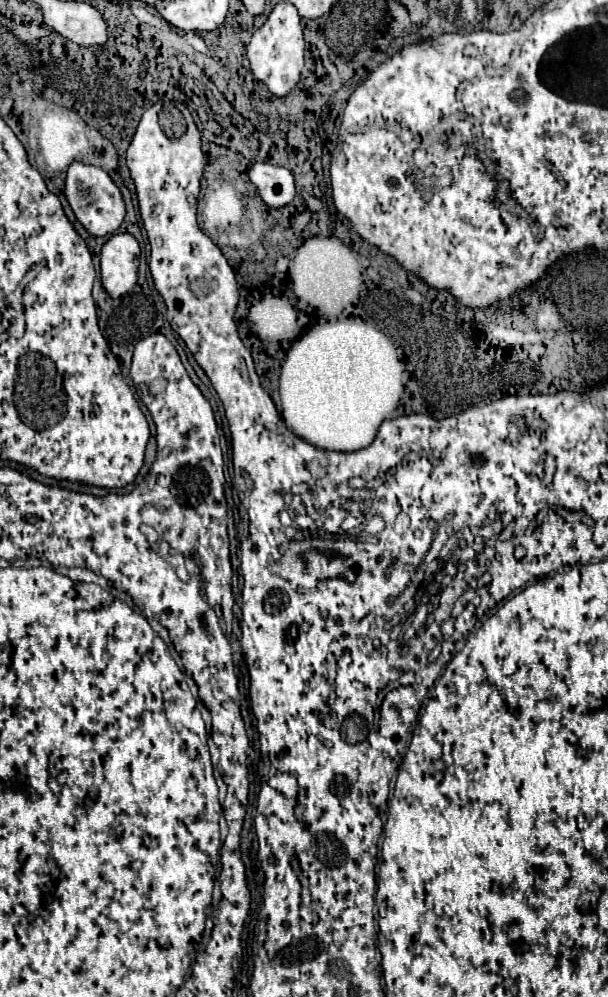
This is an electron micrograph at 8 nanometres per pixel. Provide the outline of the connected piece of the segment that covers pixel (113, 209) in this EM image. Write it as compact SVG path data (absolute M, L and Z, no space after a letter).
M72 162L68 168L68 174L66 174L64 196L66 196L74 216L80 220L80 224L86 228L86 232L92 236L112 234L120 228L120 224L124 220L126 206L124 206L124 200L120 196L120 190L112 182L112 178L98 166Z

